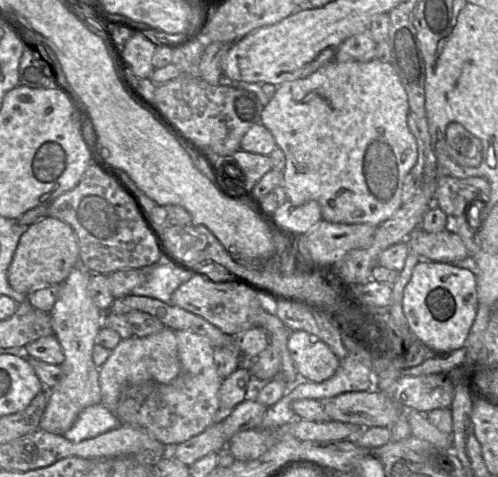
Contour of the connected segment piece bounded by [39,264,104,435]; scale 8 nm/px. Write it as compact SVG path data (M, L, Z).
M81 264L71 269L59 286L58 297L49 312L53 334L59 341L65 359L60 365L61 378L58 384L47 389L48 403L40 421L40 429L64 435L86 407L102 401L99 384L99 368L92 358L93 347L98 331L102 327L103 313L92 301L88 290L91 272Z

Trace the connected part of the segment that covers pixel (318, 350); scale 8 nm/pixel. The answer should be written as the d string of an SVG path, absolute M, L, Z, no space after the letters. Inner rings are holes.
M305 331L290 332L288 350L301 380L323 382L339 367L340 360L329 346Z

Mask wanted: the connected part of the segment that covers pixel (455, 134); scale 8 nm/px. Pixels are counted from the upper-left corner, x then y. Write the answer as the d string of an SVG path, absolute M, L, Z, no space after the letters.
M451 123L446 130L447 151L459 165L477 167L482 161L481 141L462 125Z

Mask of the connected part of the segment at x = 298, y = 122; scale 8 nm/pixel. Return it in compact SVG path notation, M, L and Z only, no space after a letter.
M334 57L334 60L321 66L306 78L281 83L269 103L264 106L261 120L262 124L274 136L277 146L285 154L286 163L283 170L282 186L287 200L295 206L302 205L310 200L318 202L321 207L322 220L331 223L370 224L377 227L391 218L402 205L401 196L404 179L414 167L418 158L416 139L407 124L409 111L406 91L394 67L390 62L381 62L376 58L368 62L339 62Z

